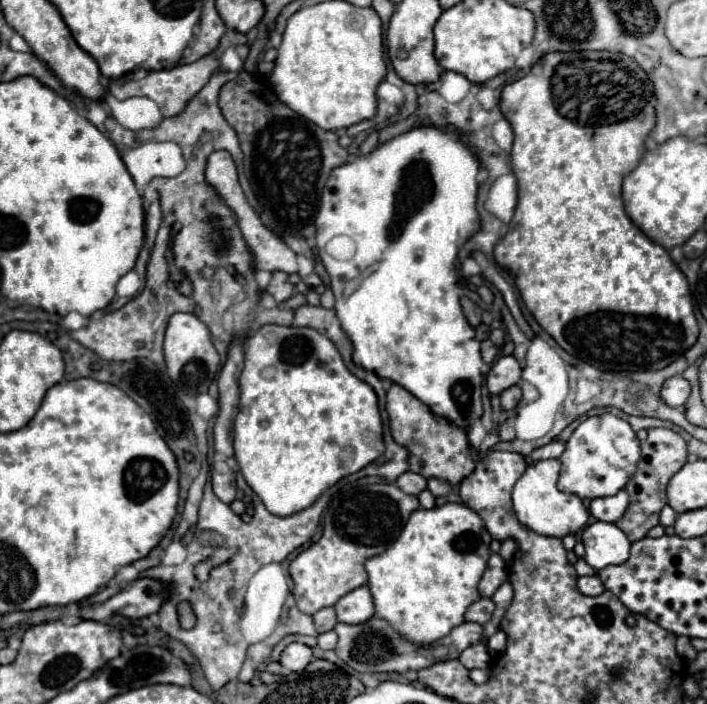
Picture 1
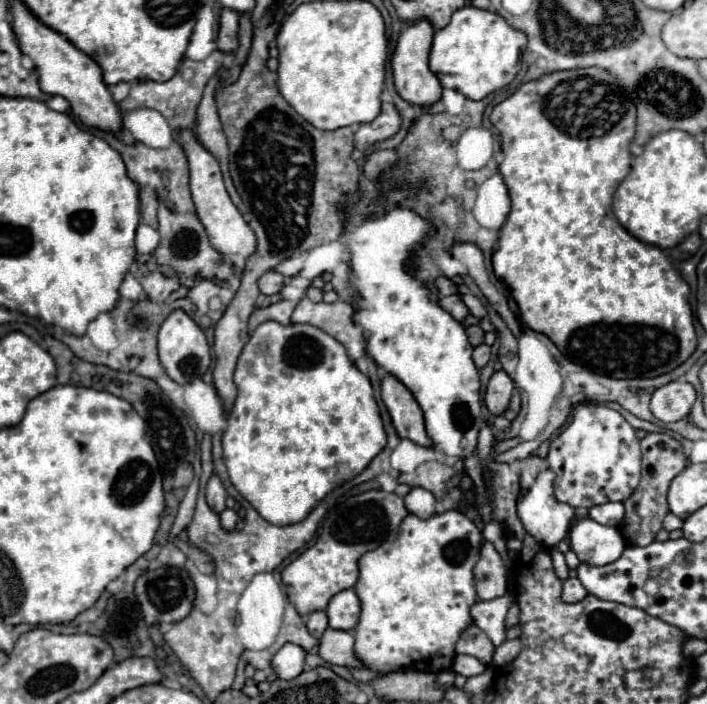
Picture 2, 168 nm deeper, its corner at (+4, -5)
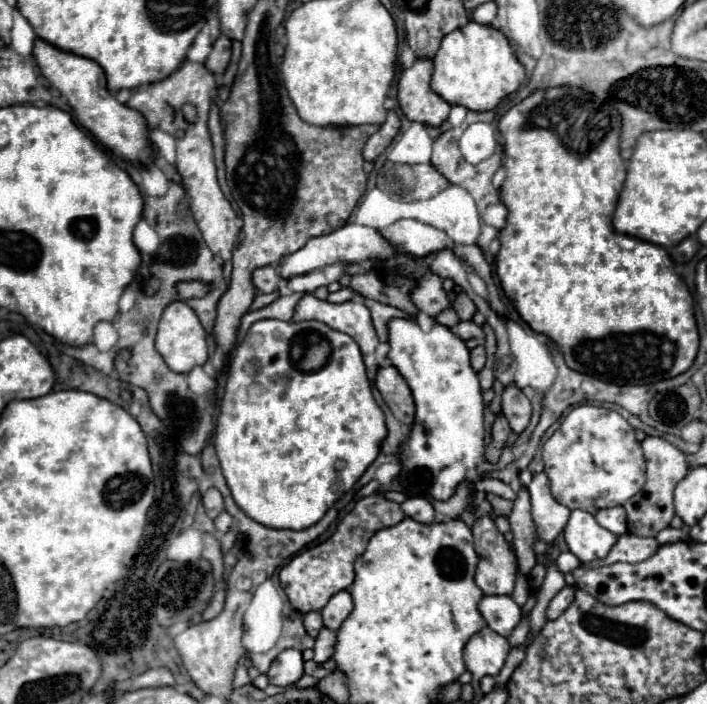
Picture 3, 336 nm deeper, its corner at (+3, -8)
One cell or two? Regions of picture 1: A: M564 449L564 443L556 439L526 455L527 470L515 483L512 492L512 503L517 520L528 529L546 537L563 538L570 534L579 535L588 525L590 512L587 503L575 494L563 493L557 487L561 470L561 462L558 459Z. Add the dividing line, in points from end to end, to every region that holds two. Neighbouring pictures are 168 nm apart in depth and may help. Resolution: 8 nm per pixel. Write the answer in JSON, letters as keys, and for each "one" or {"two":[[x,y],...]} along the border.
{"A":{"two":[[557,460],[555,458],[547,458],[537,460],[528,465]]}}

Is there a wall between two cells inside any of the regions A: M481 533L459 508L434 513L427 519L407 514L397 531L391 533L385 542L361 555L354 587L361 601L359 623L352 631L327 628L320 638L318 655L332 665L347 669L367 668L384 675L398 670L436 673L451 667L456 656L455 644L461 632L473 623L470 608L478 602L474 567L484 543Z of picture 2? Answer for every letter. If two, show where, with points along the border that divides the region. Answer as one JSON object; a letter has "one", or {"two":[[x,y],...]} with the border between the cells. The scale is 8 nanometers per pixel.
{"A":{"two":[[352,631],[354,653],[367,667]]}}

